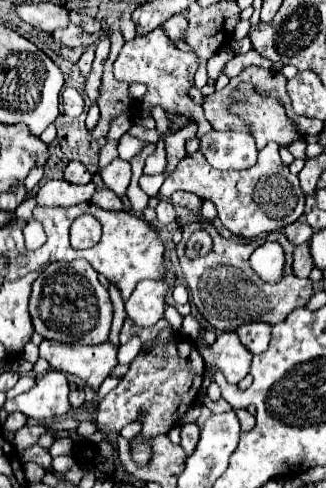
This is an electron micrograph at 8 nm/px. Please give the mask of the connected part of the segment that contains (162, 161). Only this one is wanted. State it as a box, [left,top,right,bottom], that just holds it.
[145,139,167,175]

